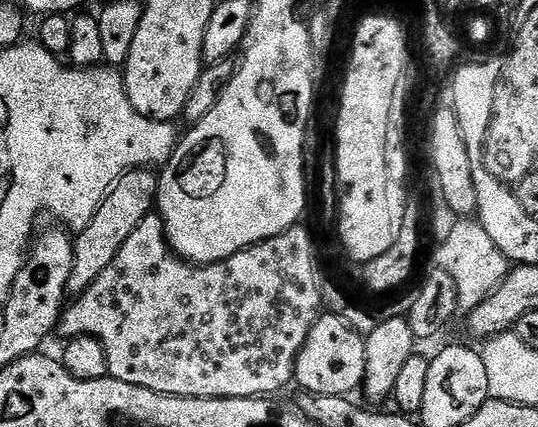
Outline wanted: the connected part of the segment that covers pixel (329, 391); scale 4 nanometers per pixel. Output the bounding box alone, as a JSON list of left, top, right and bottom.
[295,311,366,397]

